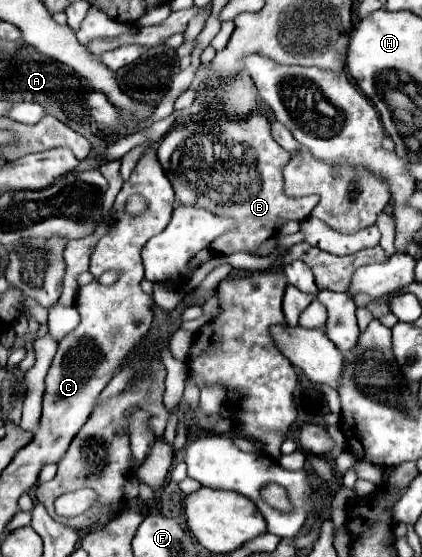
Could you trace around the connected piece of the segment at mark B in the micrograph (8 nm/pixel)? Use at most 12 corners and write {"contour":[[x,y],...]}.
{"contour":[[262,114],[178,126],[156,148],[176,200],[234,218],[218,254],[254,252],[318,196]]}

